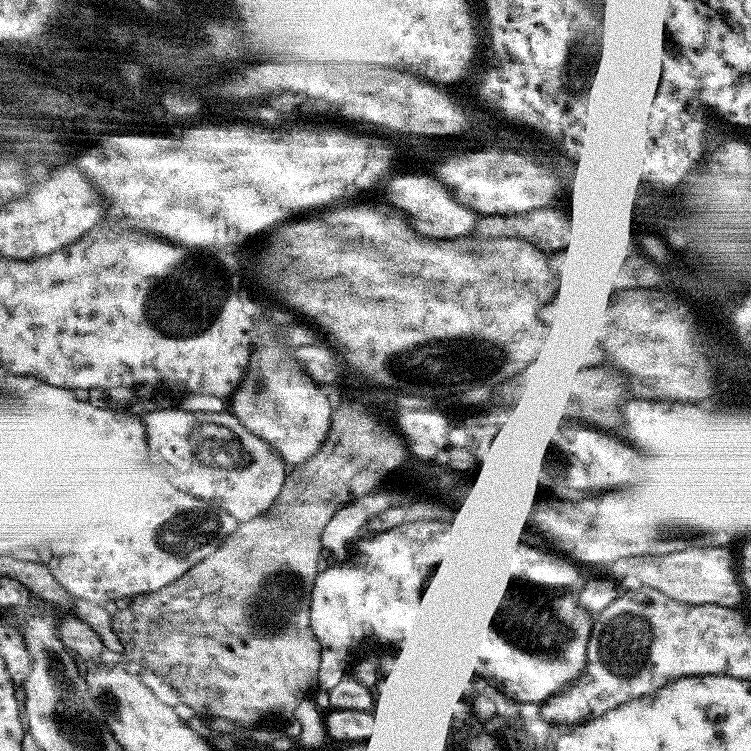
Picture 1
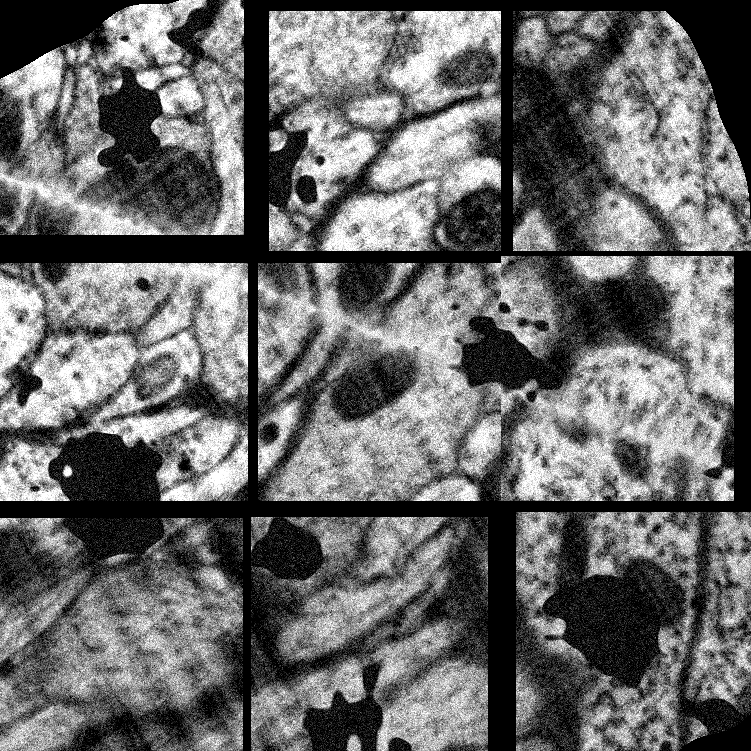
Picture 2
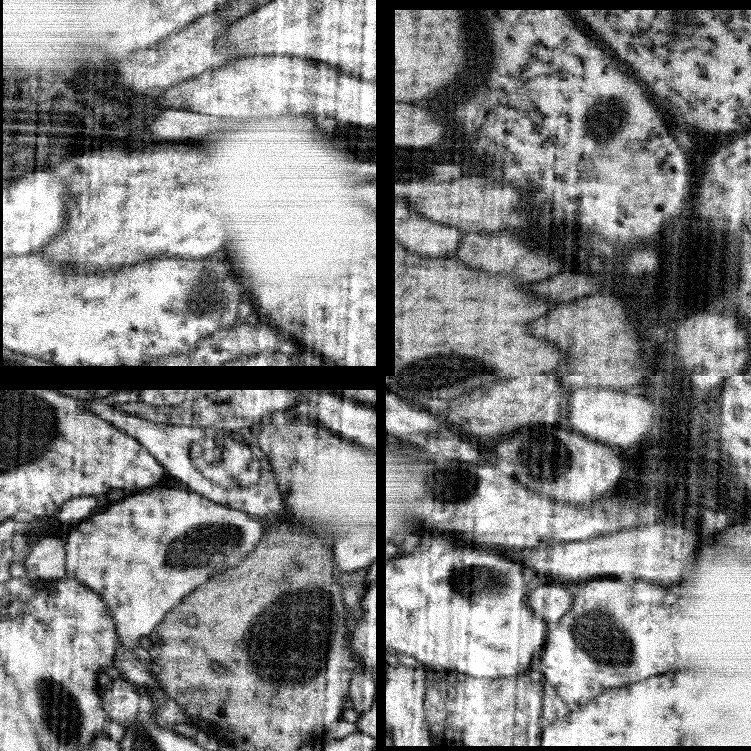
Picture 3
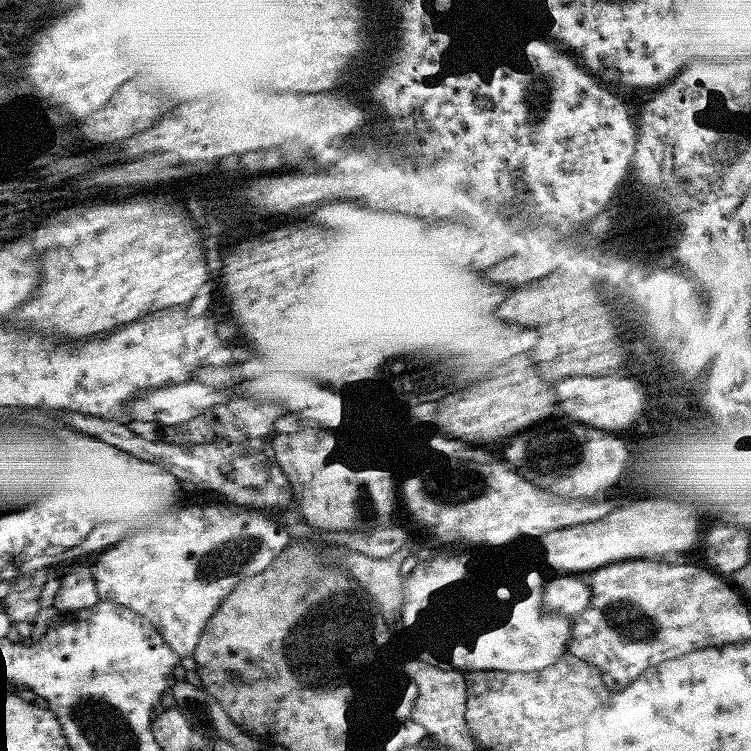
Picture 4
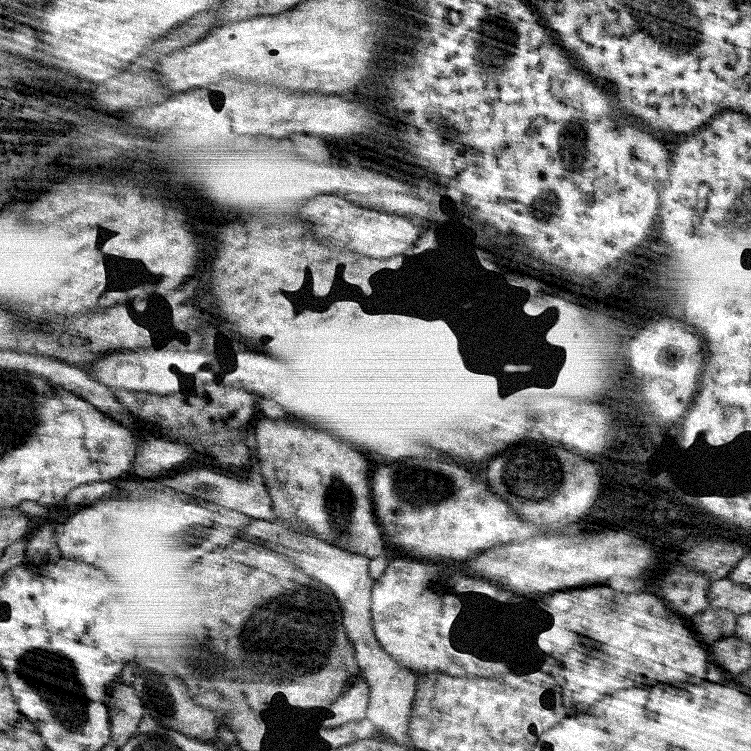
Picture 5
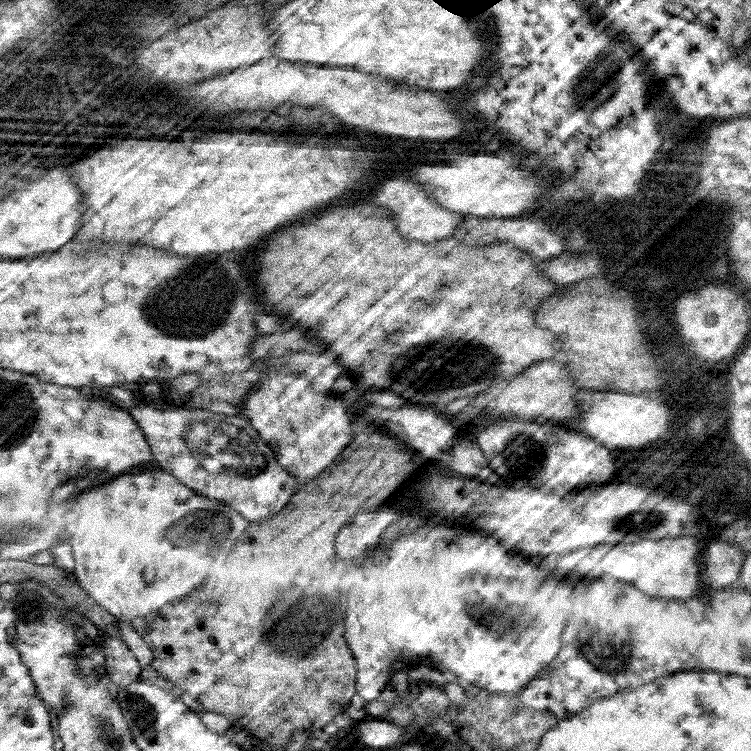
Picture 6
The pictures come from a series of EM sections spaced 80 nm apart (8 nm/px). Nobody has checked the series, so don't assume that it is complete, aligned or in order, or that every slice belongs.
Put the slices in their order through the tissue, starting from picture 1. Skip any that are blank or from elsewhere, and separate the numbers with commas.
1, 6, 3, 4, 5, 2

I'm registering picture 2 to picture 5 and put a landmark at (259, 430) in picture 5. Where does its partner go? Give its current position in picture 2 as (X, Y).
(233, 401)

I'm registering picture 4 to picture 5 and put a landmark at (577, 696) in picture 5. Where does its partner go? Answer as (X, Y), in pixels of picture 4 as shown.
(623, 673)

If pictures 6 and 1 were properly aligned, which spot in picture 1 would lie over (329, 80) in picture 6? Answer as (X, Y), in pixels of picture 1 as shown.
(324, 79)

